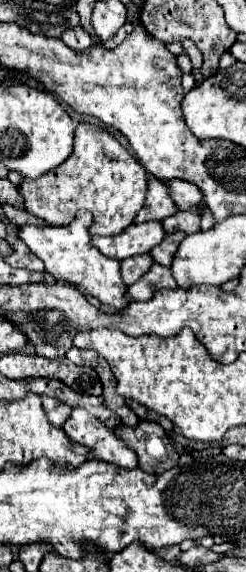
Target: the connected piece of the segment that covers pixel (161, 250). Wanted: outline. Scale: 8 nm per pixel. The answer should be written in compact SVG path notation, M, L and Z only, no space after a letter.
M179 232L179 234L165 234L165 238L163 238L149 254L153 256L153 260L155 260L157 264L169 266L169 264L173 262L173 256L175 256L175 252L177 252L177 248L179 248L179 242L181 242L183 238L185 238L183 232Z

